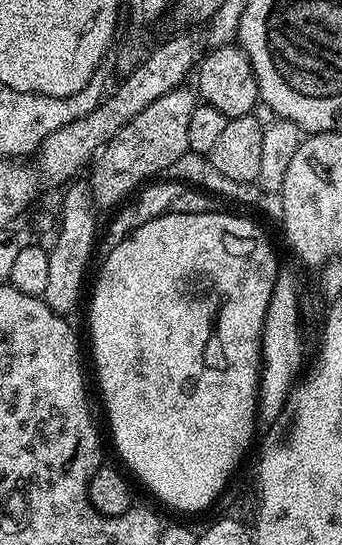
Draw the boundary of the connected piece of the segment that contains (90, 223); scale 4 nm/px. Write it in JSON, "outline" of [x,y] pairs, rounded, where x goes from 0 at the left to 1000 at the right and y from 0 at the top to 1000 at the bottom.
{"outline":[[[222,328],[196,341],[199,347],[187,354],[187,385],[178,387],[175,398],[170,391],[170,420],[175,413],[175,429],[164,435],[164,444],[146,450],[140,457],[140,473],[146,475],[146,492],[140,492],[140,506],[135,517],[135,534],[123,539],[135,558],[152,565],[161,574],[178,578],[211,578],[222,567],[222,558],[234,552],[234,528],[246,523],[246,506],[257,501],[257,477],[266,475],[269,464],[275,472],[275,451],[287,442],[287,428],[281,435],[281,389],[284,378],[275,374],[275,347],[266,338],[257,339],[237,328]]]}

